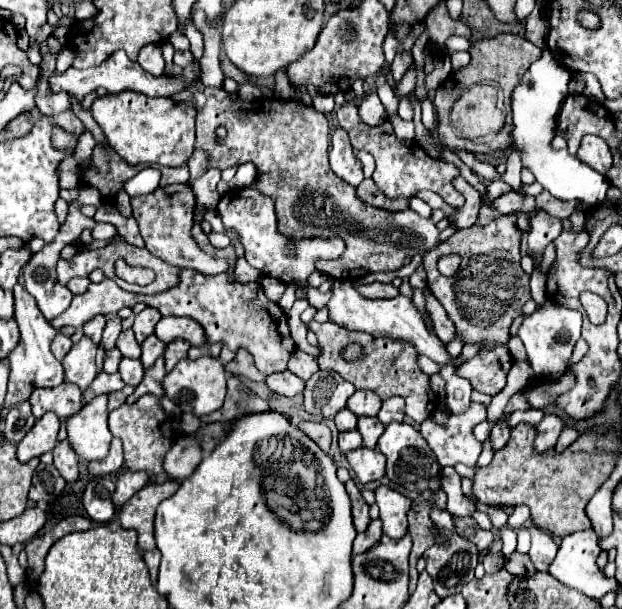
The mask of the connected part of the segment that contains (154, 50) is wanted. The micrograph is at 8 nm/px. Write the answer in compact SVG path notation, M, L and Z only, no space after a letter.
M149 44L141 50L139 54L139 60L137 60L149 74L155 74L155 76L161 76L163 74L163 54L161 54L161 46L159 44Z

